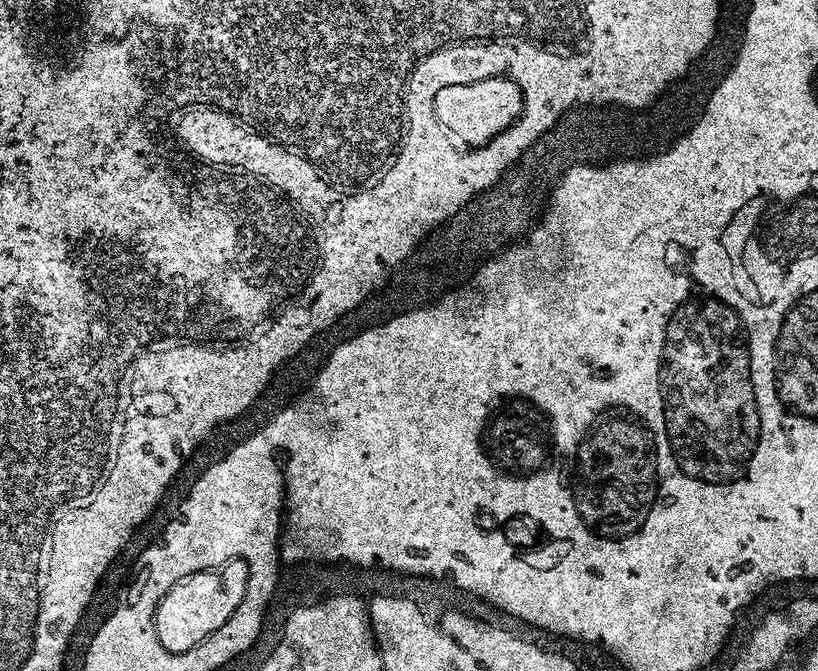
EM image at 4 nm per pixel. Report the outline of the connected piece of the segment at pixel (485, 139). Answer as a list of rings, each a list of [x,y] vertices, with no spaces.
[[[491,76],[458,86],[442,86],[437,88],[434,98],[436,120],[441,129],[464,146],[483,146],[503,137],[504,131],[522,116],[525,108],[524,92],[519,83],[508,76]]]

